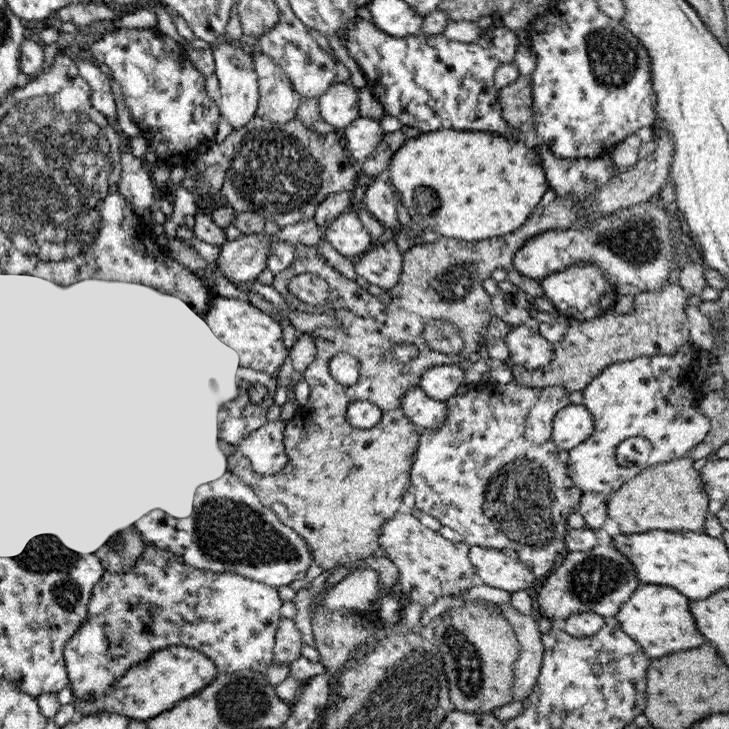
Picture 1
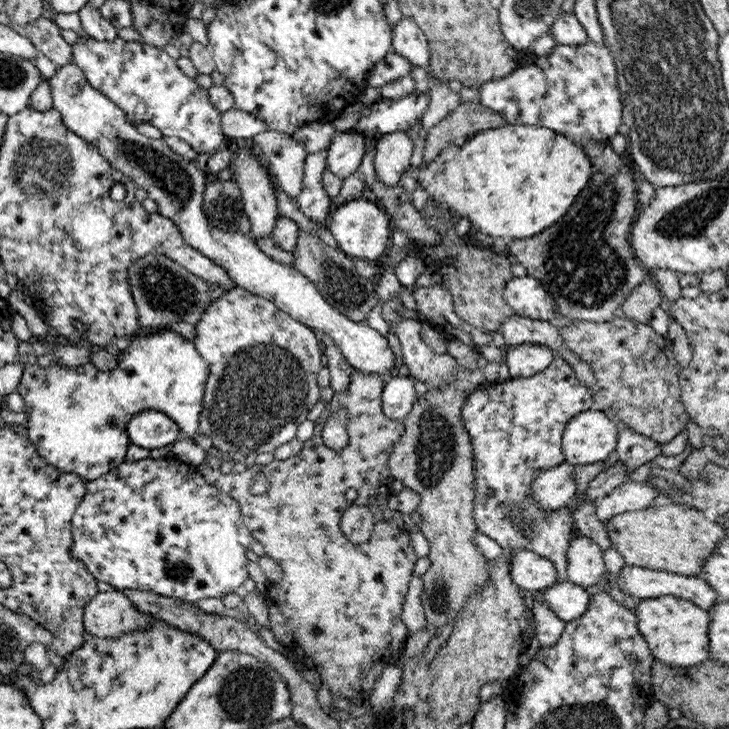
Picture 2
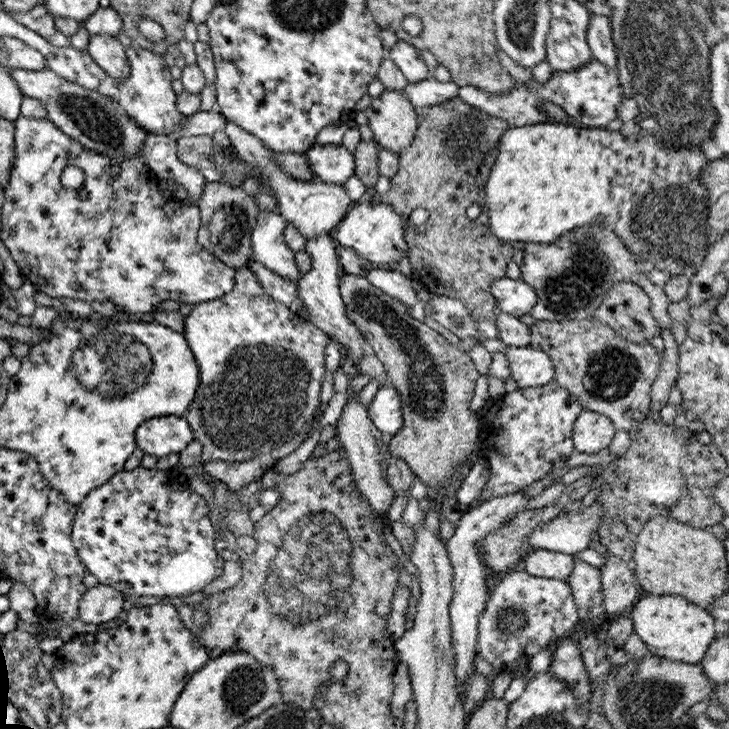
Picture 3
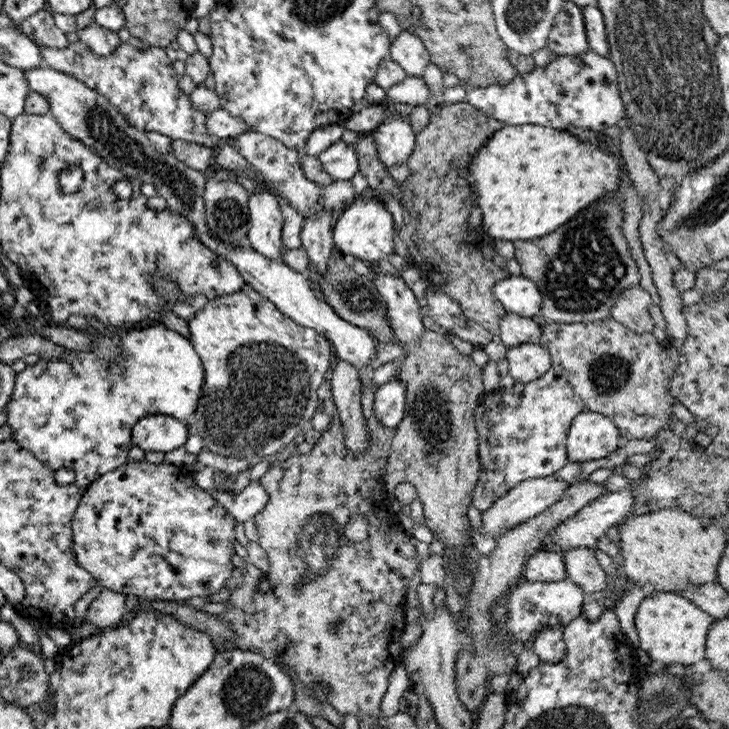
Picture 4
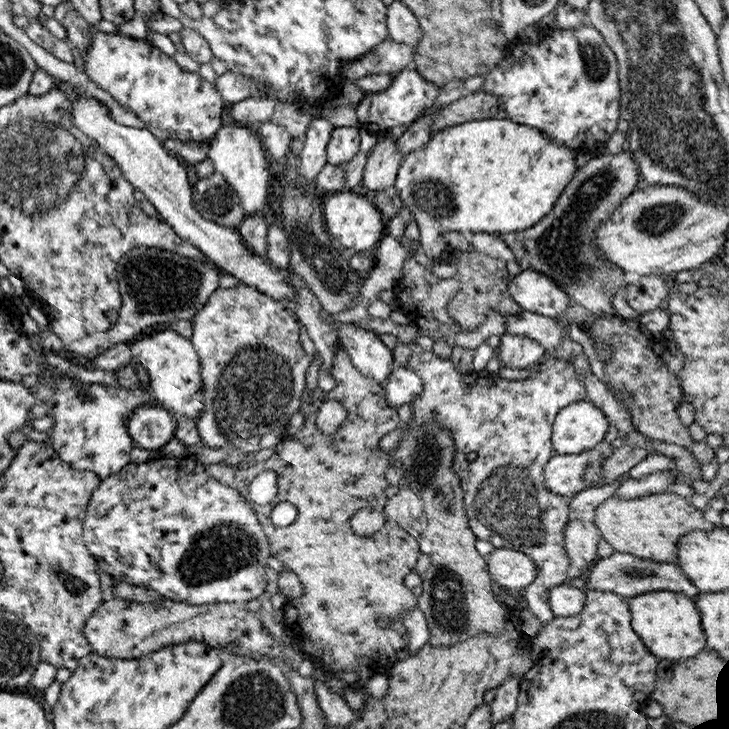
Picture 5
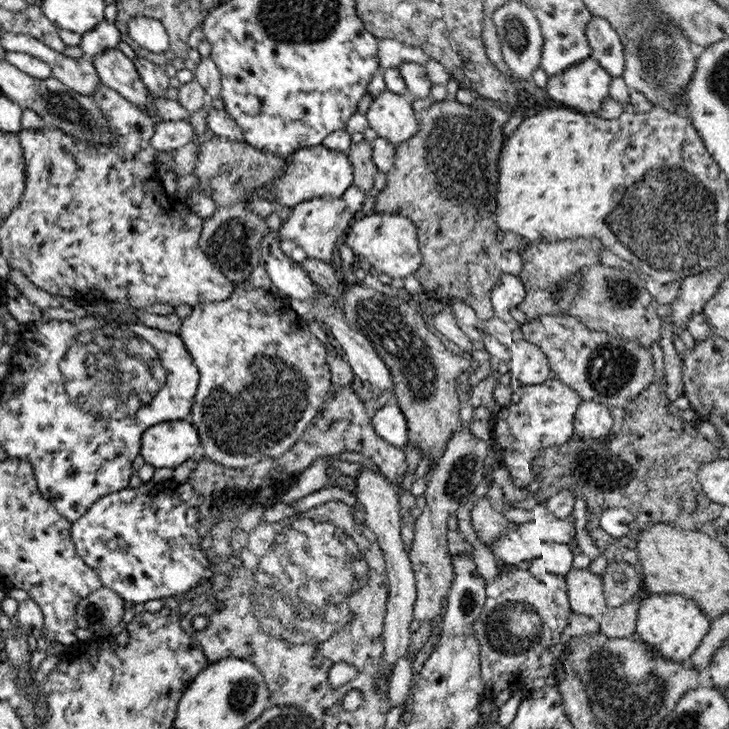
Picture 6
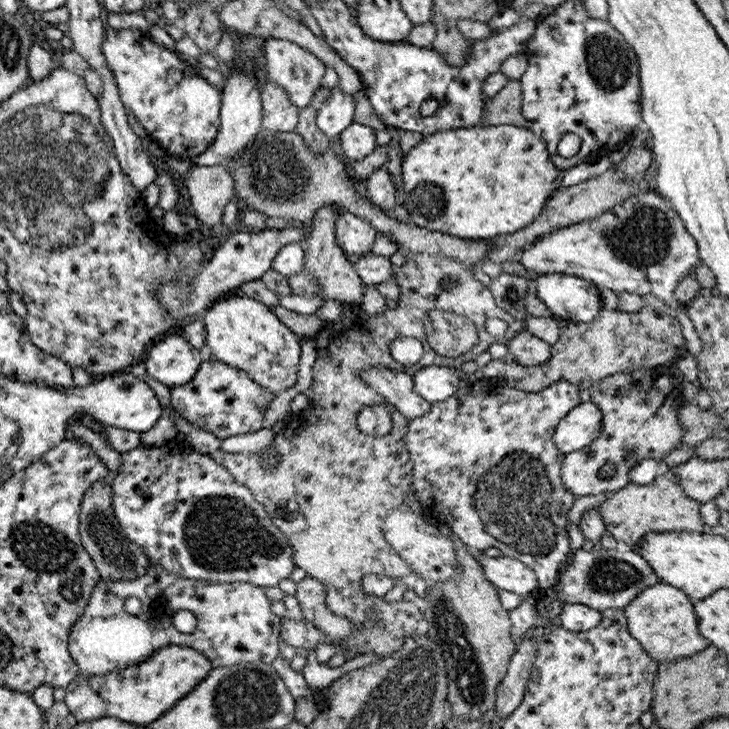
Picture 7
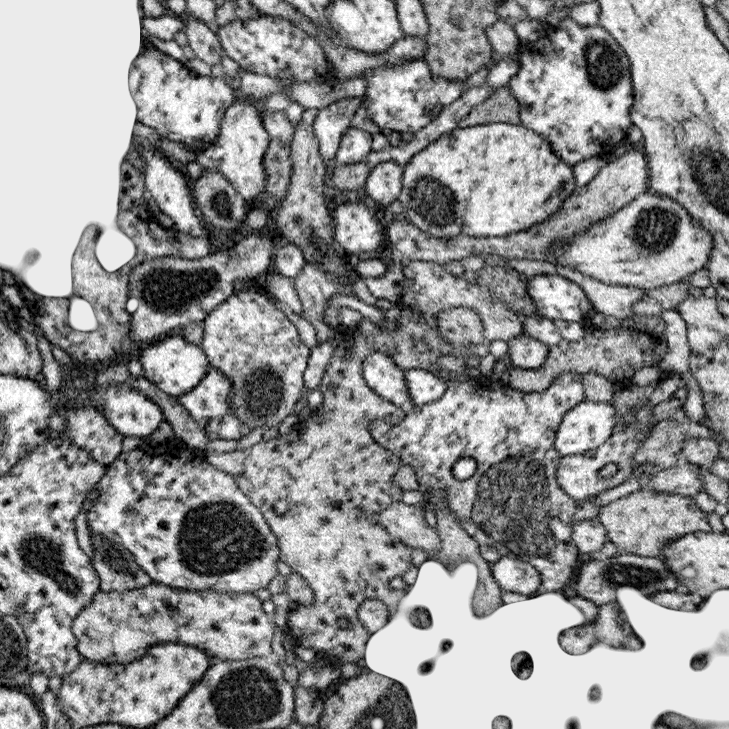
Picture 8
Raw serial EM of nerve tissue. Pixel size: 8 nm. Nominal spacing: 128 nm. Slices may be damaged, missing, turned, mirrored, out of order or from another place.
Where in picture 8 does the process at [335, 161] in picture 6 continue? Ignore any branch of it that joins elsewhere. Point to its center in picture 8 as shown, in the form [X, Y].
[355, 146]

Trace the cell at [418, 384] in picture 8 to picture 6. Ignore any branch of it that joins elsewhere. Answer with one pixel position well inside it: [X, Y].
[390, 424]

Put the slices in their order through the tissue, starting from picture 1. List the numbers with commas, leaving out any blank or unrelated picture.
1, 7, 8, 5, 2, 4, 3, 6

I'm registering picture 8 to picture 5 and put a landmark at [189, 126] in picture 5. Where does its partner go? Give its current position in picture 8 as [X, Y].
[196, 131]

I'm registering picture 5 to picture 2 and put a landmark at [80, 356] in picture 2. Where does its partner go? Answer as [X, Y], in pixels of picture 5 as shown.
[87, 361]

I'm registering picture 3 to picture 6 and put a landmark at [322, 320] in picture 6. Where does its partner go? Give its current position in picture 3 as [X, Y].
[320, 313]

